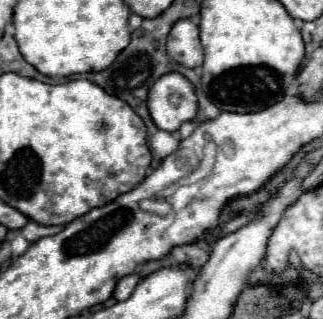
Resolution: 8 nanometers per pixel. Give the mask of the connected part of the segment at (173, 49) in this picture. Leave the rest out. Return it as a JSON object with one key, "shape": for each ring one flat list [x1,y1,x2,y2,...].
{"shape":[[190,18,178,20,178,24,174,24,174,28,170,30,166,50,168,50,168,56,178,64,184,64,188,68,200,66,202,44,198,36,198,26]]}

